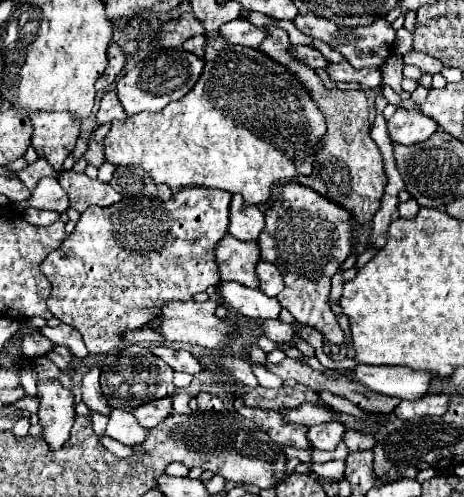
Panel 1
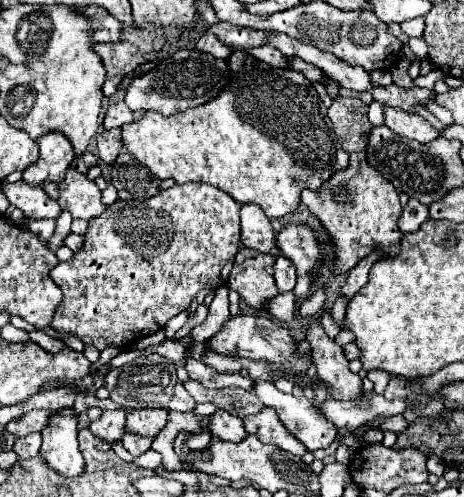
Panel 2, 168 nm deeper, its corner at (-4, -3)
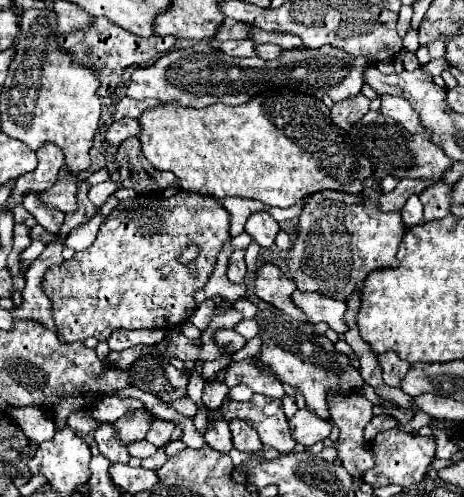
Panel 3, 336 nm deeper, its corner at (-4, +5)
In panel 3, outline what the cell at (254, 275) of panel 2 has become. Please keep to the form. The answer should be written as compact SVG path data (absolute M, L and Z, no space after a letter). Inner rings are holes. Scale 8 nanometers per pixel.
M264 264L258 270L256 276L256 286L254 286L254 294L272 304L274 308L282 310L284 314L288 314L292 320L298 322L308 322L308 318L304 318L304 312L292 302L292 292L296 290L296 284L292 280L288 280L278 266L274 264Z

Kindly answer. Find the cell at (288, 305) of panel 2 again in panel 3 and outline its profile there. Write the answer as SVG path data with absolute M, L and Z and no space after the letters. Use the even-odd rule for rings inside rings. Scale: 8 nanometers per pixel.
M296 290L292 298L312 324L326 322L338 334L348 332L348 324L344 320L348 306L344 302L338 302L338 300L332 300L326 296L318 296L314 292L300 292L300 290Z

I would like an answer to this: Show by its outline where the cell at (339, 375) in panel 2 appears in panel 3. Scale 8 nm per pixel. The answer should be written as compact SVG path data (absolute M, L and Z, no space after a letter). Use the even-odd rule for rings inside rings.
M354 392L350 396L330 394L330 414L332 414L332 422L340 428L340 436L336 442L338 458L342 460L342 466L348 470L350 476L362 478L368 468L374 468L372 452L368 448L368 442L364 440L364 426L372 420L372 404L360 392Z

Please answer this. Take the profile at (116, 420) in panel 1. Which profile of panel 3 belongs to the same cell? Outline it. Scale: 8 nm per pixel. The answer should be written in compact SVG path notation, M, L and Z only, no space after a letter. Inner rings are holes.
M140 440L136 444L130 444L128 452L130 452L130 456L136 456L136 458L148 458L148 456L156 454L156 446L146 440Z

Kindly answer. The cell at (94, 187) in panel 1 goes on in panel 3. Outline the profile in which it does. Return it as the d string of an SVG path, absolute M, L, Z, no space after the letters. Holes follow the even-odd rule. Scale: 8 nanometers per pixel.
M64 168L58 172L58 180L56 184L40 194L40 200L48 206L52 206L54 210L60 210L64 214L74 212L78 202L76 202L76 188L78 188L78 180L74 176L70 176Z

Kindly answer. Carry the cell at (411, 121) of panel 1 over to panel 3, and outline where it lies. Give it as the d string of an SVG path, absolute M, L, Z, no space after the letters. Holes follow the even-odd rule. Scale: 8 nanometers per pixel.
M380 96L382 100L382 106L380 106L380 112L384 116L390 116L394 118L396 122L400 122L408 132L422 132L422 124L420 124L420 116L416 114L416 110L408 104L408 100L400 98L400 96Z

